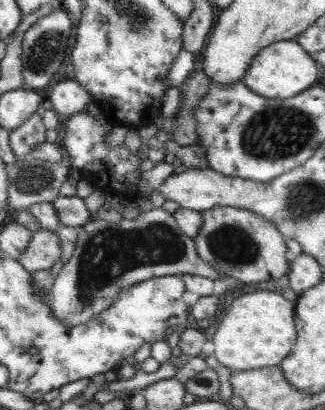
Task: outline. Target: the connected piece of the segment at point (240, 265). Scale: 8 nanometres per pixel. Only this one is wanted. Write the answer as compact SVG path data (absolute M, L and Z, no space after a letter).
M214 206L202 212L203 227L193 240L200 259L222 274L244 283L280 279L289 272L286 243L282 233L266 218L232 206Z

